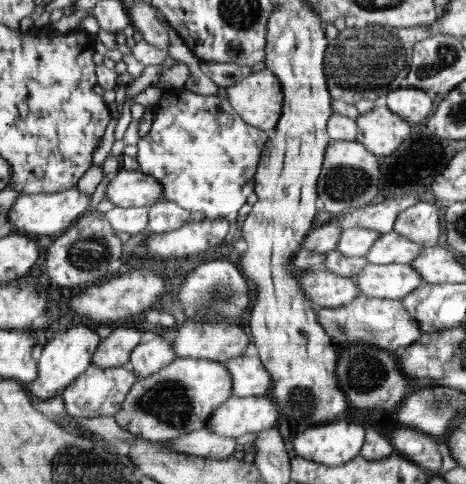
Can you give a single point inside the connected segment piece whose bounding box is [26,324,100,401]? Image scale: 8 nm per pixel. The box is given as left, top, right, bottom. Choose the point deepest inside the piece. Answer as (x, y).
(63, 359)

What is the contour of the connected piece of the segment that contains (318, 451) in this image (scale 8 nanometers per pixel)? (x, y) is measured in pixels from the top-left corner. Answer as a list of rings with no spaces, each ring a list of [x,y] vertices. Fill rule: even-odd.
[[[328,424],[304,430],[294,438],[296,456],[320,465],[336,467],[360,455],[364,444],[364,428],[358,424]]]

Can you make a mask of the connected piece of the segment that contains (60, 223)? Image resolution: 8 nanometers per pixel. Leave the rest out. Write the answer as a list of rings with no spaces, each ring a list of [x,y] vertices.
[[[77,186],[70,190],[54,192],[52,194],[28,194],[18,195],[14,205],[10,209],[11,230],[20,234],[29,234],[29,236],[38,238],[39,236],[50,236],[56,232],[66,231],[70,226],[70,220],[76,220],[88,206],[90,206],[88,194],[80,192]]]

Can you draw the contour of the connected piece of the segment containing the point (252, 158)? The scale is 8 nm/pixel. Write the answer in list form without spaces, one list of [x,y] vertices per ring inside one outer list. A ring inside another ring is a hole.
[[[165,90],[152,106],[152,111],[152,128],[146,136],[139,138],[136,146],[140,171],[156,178],[164,190],[166,201],[176,202],[188,210],[192,217],[214,220],[238,212],[254,192],[254,174],[267,144],[266,133],[243,122],[228,98],[222,98],[218,94],[198,96],[192,91],[170,93]]]

